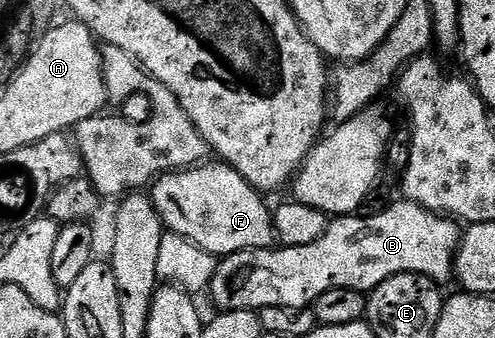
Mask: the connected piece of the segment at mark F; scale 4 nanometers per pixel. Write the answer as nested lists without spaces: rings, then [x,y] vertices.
[[[206,161],[195,167],[174,169],[162,174],[152,184],[151,198],[166,231],[187,237],[187,241],[199,245],[199,249],[207,249],[207,253],[212,255],[224,257],[240,251],[263,251],[274,246],[271,207],[261,200],[264,199],[262,192],[256,191],[235,168],[227,163]]]

